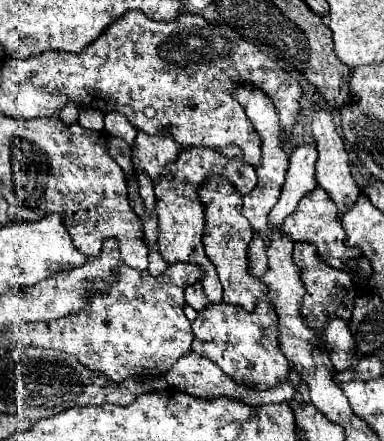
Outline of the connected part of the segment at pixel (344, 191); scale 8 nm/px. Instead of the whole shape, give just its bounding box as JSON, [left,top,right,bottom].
[312,105,360,215]

